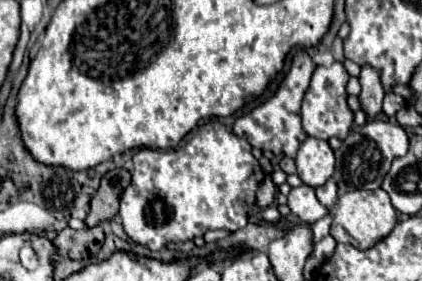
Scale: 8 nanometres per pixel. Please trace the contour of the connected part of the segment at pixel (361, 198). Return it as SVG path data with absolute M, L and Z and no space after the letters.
M375 189L375 191L353 191L353 193L345 193L339 197L335 213L333 213L333 223L331 223L331 235L335 237L337 243L345 243L345 245L353 245L355 249L371 249L375 247L379 241L383 241L393 227L397 225L397 211L391 205L389 195L383 189Z

